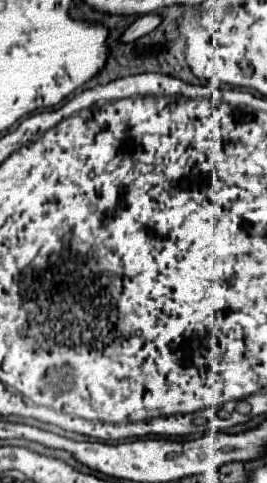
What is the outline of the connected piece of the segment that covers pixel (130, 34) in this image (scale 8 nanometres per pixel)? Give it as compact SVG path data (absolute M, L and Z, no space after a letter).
M139 16L125 32L123 32L123 36L119 38L121 42L135 42L137 38L141 38L141 36L145 36L145 34L149 34L151 30L155 30L157 26L159 26L159 22L161 22L161 18L159 16Z

